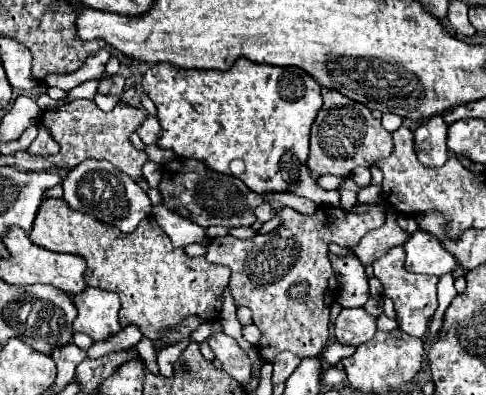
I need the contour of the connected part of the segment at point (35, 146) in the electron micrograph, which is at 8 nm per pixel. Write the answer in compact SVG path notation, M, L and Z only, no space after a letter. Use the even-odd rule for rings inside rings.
M43 122L37 124L39 132L37 138L31 142L29 146L29 154L57 154L59 152L59 144L51 138L51 132L47 130L47 126L43 126Z

